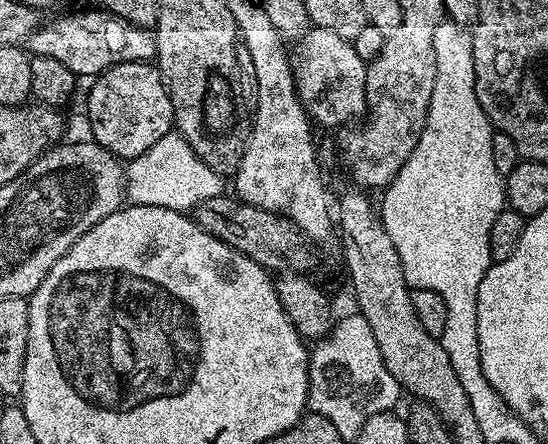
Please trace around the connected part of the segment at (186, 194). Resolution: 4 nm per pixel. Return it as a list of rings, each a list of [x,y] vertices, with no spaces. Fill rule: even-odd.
[[[170,133],[162,137],[162,141],[154,141],[146,153],[126,163],[126,199],[137,207],[150,205],[188,213],[202,201],[210,201],[210,197],[221,195],[220,183],[222,176],[207,167],[178,133]]]

